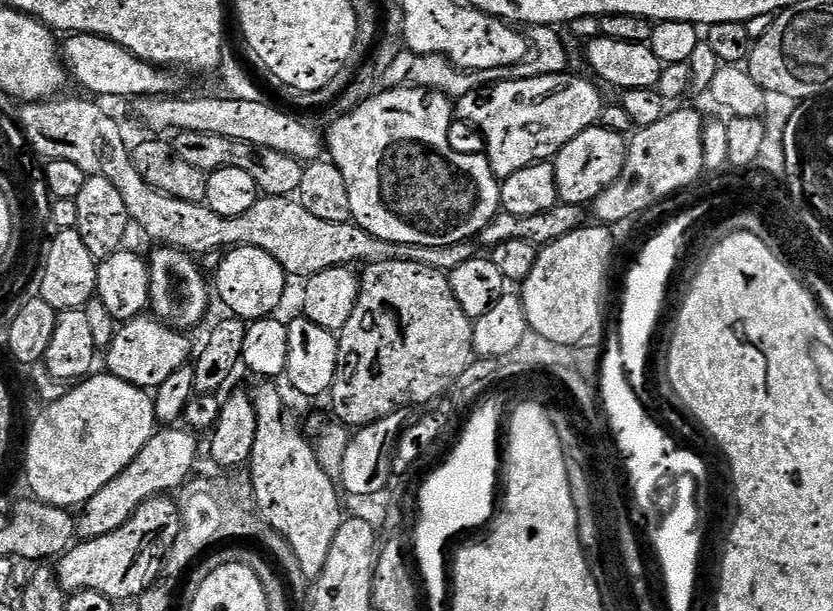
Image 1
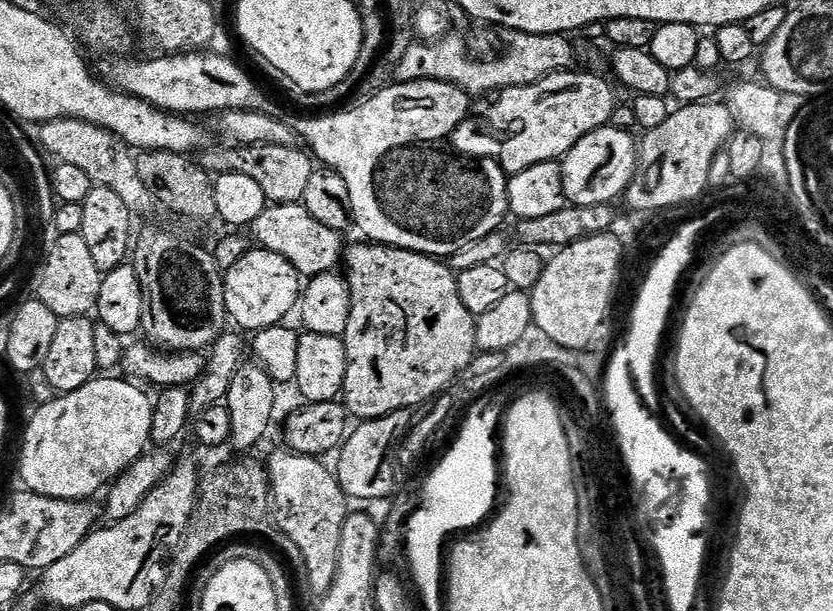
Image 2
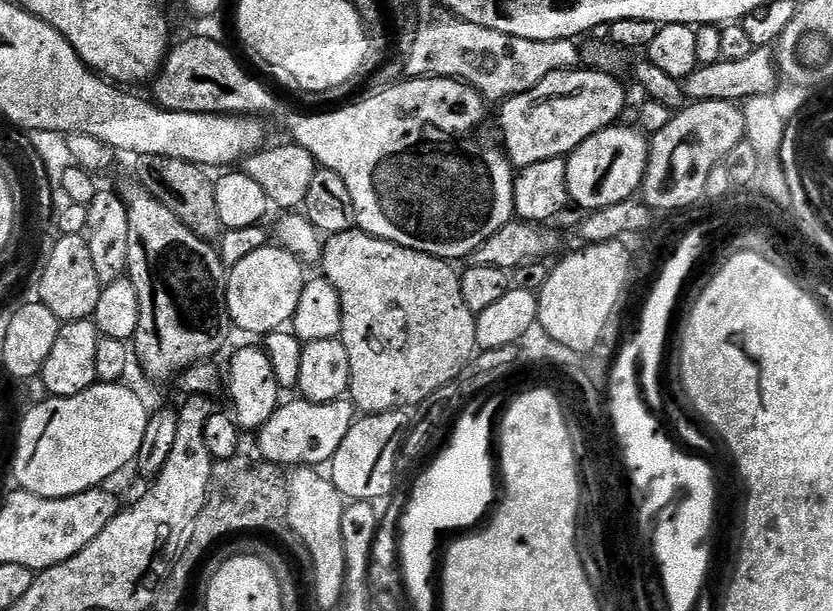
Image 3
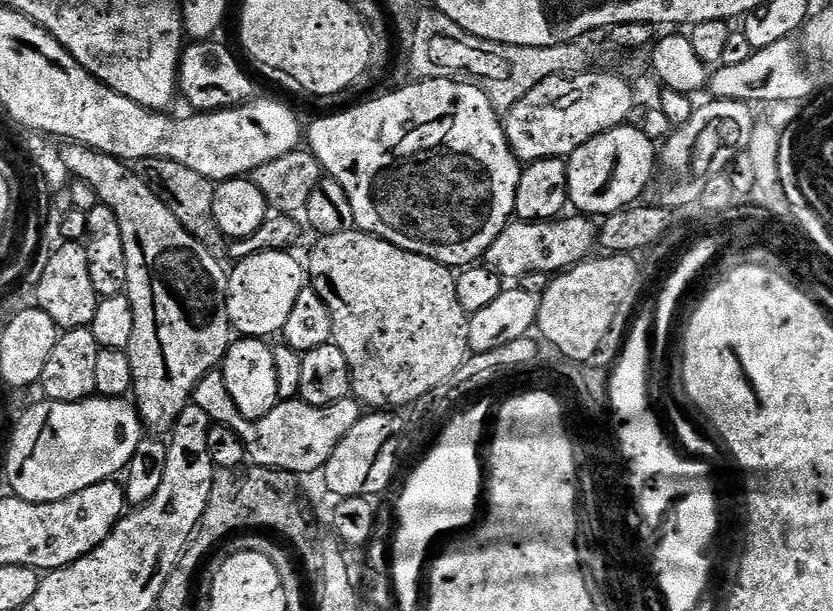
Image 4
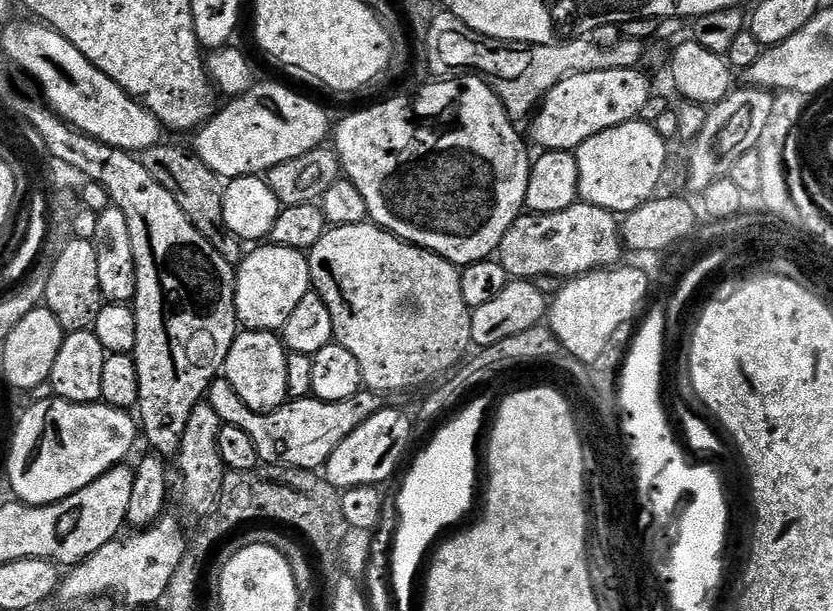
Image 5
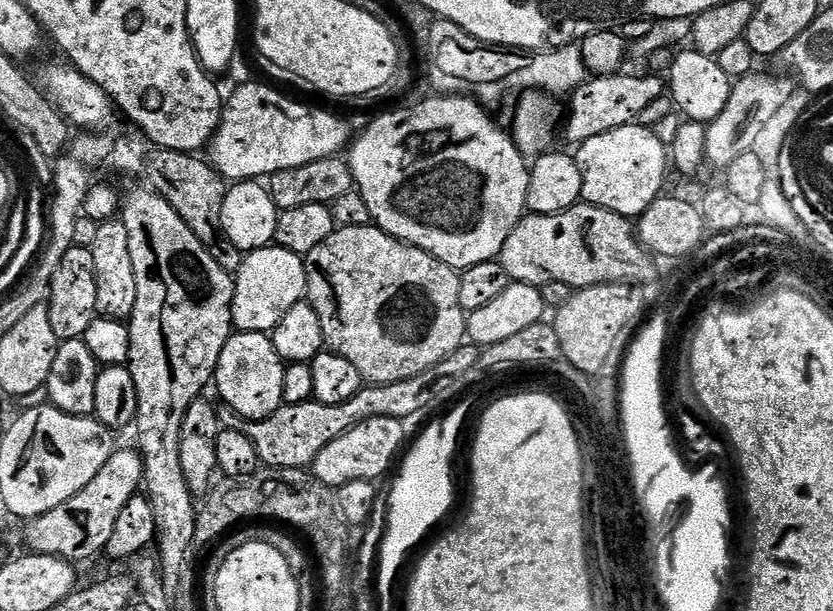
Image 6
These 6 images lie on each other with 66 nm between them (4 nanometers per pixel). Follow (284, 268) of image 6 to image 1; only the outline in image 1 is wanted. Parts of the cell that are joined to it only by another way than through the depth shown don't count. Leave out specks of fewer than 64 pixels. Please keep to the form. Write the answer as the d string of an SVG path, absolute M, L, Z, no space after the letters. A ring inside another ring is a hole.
M254 246L233 248L225 251L220 265L214 270L214 292L233 316L239 316L245 322L261 320L263 316L273 315L276 307L284 300L284 291L290 283L284 267L281 266L266 250Z

